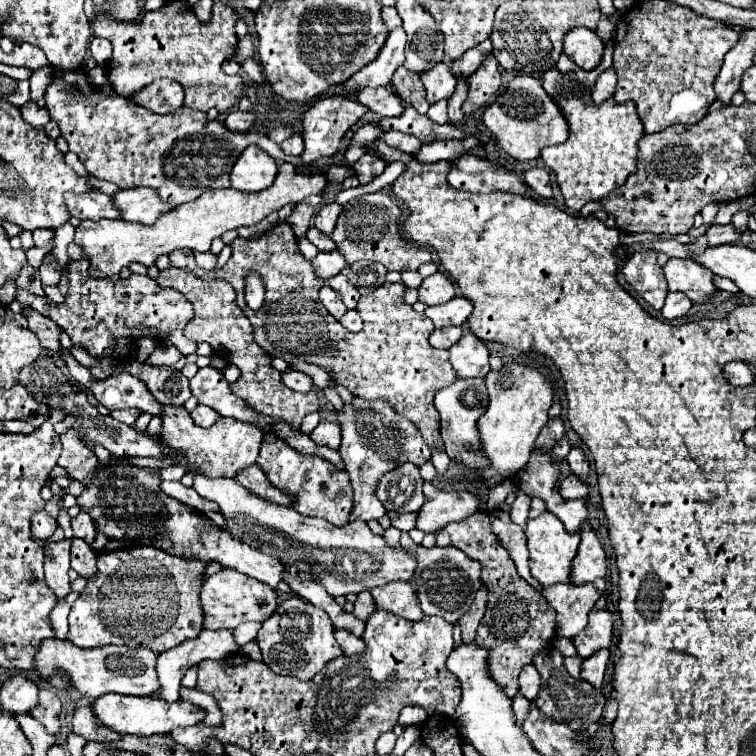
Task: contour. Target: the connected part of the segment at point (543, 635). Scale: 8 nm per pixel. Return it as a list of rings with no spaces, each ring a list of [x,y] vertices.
[[[475,512],[463,522],[449,524],[445,530],[449,532],[455,548],[463,550],[473,560],[481,560],[483,564],[481,582],[489,586],[489,606],[479,624],[475,642],[489,648],[489,672],[505,694],[513,698],[517,694],[517,678],[521,668],[531,664],[531,658],[539,650],[551,646],[555,636],[555,610],[547,604],[547,600],[543,600],[541,592],[537,592],[517,574],[509,552],[495,540],[495,534],[491,532],[487,512]]]

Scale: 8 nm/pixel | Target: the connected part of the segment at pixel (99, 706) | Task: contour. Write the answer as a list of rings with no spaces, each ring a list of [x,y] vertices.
[[[105,694],[93,704],[95,716],[109,728],[119,734],[137,734],[137,736],[153,736],[153,734],[167,734],[173,728],[185,728],[203,722],[205,710],[187,702],[177,700],[173,704],[161,698],[135,698],[135,696],[121,696],[121,694]]]

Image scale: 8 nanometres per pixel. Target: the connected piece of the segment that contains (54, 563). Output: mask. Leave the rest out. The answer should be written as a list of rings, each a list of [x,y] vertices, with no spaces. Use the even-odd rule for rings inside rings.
[[[71,540],[45,544],[45,582],[57,598],[65,598],[71,592],[69,570],[69,548]]]

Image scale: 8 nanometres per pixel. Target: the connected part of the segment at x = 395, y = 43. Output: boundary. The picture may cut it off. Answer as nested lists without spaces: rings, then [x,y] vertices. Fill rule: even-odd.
[[[395,28],[389,32],[389,38],[381,50],[381,54],[377,56],[375,62],[367,64],[365,68],[361,68],[359,72],[355,72],[345,84],[343,90],[345,92],[357,92],[357,88],[367,88],[367,86],[387,86],[393,78],[393,74],[397,72],[399,66],[403,66],[405,62],[405,40],[407,34],[403,28]]]

